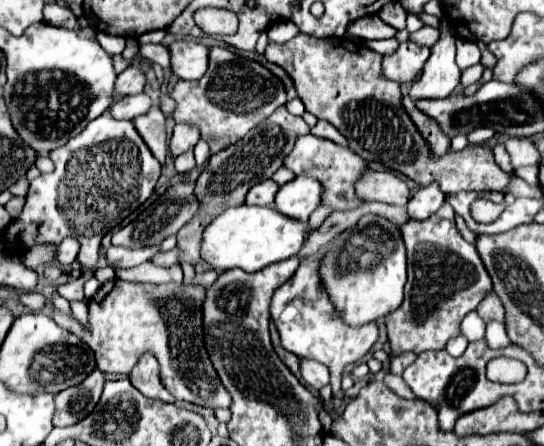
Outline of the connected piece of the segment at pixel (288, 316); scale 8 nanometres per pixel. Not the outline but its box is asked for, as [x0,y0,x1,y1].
[270,252,378,393]

